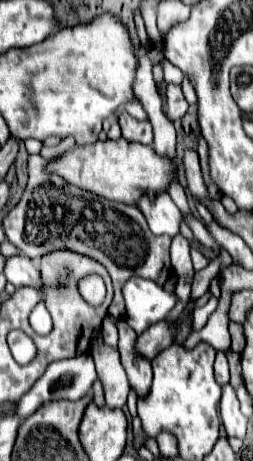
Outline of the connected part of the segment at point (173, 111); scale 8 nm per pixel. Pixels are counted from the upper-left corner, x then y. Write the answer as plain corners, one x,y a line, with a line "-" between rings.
169,83
167,85
167,115
169,115
169,119
171,121
181,119
187,113
187,107
189,107
189,103
183,97
181,85

